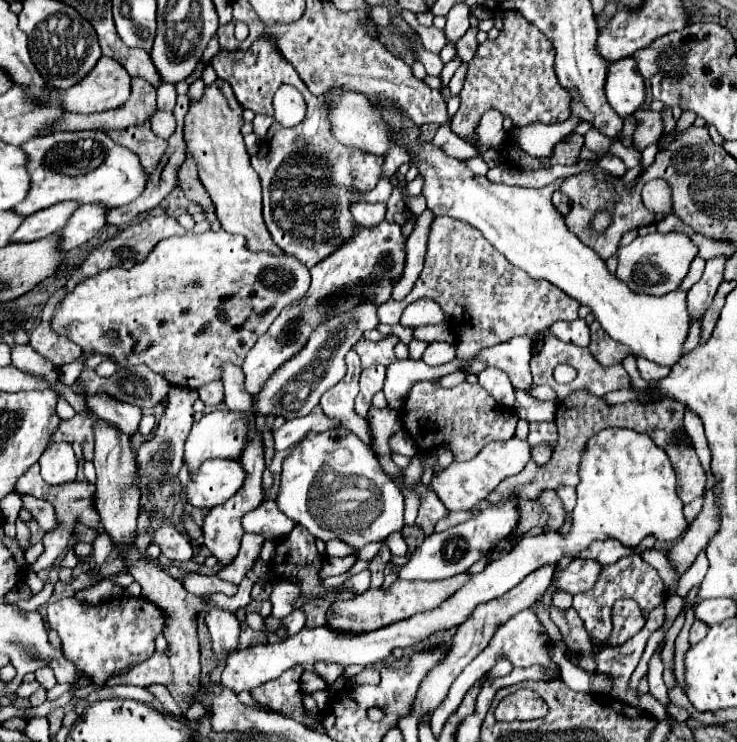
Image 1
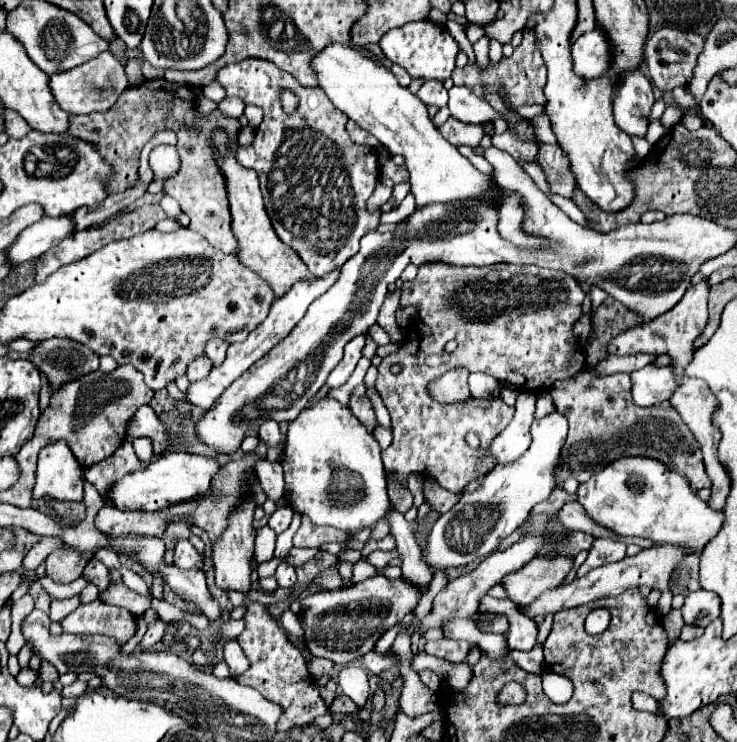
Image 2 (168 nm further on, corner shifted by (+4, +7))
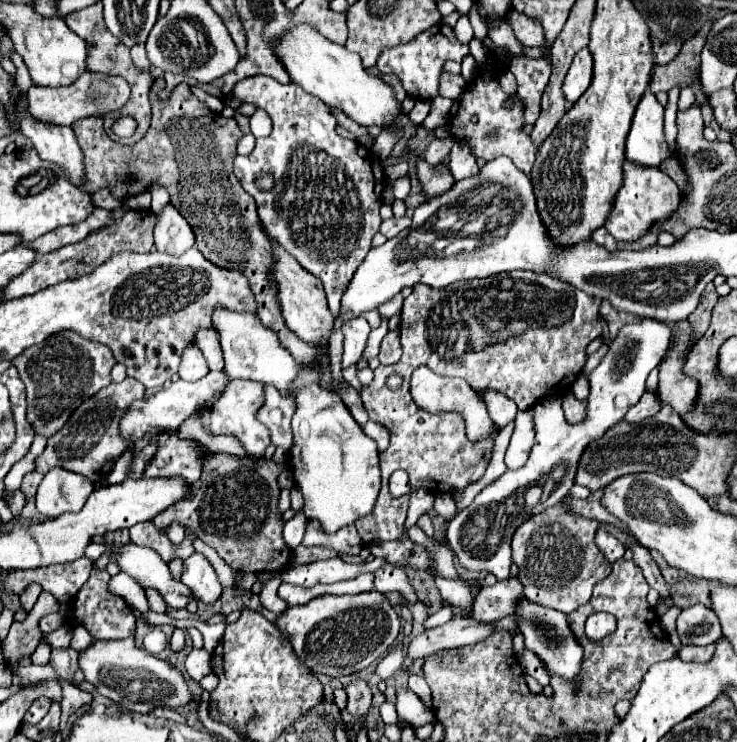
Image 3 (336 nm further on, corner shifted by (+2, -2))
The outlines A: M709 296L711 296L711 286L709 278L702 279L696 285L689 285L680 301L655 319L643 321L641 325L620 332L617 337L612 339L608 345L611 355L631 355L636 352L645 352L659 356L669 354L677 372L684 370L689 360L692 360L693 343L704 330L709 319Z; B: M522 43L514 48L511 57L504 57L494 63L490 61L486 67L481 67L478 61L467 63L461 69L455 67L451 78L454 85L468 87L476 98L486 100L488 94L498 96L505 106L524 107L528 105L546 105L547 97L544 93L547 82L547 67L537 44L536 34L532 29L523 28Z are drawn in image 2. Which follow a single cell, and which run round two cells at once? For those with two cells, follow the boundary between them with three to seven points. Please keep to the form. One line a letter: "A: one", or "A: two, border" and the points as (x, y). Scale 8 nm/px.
A: one
B: one

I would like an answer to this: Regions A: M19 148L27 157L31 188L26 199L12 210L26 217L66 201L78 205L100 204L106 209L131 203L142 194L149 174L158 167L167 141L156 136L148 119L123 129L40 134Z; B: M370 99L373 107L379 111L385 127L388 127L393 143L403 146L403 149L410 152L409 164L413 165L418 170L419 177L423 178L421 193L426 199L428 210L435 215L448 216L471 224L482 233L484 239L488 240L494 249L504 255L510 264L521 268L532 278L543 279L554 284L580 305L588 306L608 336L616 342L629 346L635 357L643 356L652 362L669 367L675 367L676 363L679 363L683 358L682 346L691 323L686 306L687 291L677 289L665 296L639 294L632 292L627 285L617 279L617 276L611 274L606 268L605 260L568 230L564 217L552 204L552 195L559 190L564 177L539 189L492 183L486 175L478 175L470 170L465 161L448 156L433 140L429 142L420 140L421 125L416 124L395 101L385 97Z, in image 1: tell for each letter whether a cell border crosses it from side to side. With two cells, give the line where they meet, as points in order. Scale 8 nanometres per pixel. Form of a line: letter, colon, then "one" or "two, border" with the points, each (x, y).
A: two, border (102, 131), (112, 140), (132, 151), (138, 157), (139, 165), (148, 175)
B: one

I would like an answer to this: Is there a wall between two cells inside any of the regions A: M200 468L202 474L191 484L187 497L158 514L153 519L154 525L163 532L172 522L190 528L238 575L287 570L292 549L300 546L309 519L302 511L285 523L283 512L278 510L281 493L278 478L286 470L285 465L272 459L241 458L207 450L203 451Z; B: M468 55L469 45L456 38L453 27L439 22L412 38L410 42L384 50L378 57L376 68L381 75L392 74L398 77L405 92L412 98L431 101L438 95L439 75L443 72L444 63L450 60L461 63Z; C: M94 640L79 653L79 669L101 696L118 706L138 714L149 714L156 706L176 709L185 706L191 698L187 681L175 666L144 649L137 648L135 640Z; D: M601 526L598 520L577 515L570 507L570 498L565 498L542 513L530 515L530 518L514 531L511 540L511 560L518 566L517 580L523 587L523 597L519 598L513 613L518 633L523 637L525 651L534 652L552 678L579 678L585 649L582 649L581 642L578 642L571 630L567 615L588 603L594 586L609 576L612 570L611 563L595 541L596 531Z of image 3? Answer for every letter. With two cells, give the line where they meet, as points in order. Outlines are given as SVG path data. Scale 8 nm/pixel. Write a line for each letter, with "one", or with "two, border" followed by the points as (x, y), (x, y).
A: two, border (285, 523), (282, 527), (282, 537), (291, 549)
B: one
C: one
D: two, border (523, 597), (545, 606), (567, 614)

